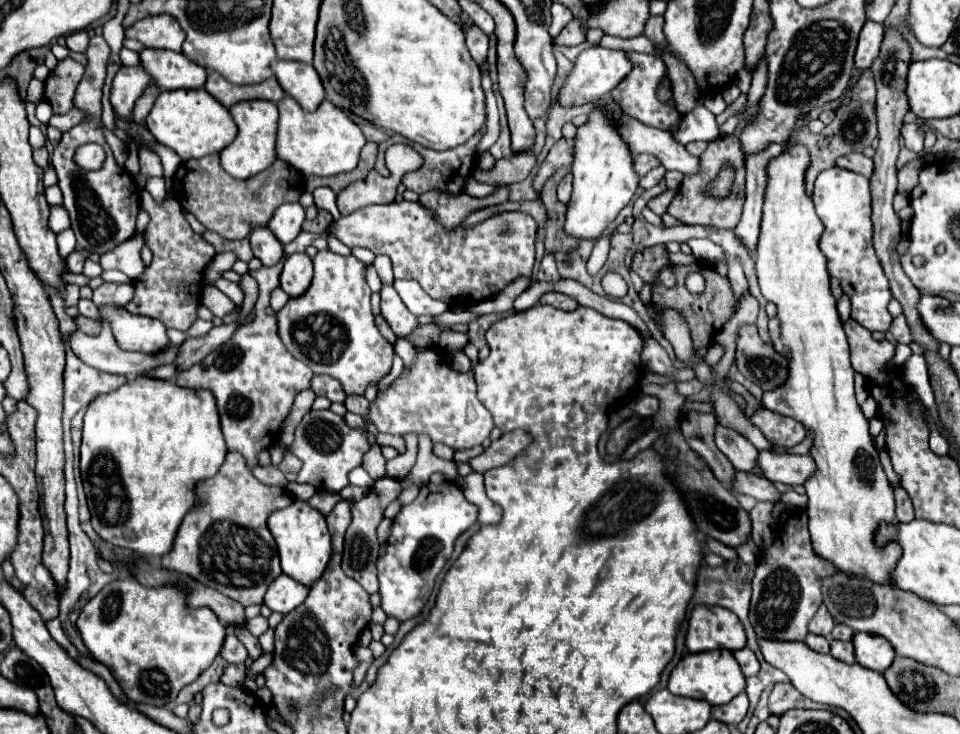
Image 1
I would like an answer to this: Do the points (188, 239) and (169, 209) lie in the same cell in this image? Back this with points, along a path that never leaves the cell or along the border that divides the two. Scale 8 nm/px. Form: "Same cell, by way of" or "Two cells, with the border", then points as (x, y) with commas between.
Same cell, by way of (175, 226)

